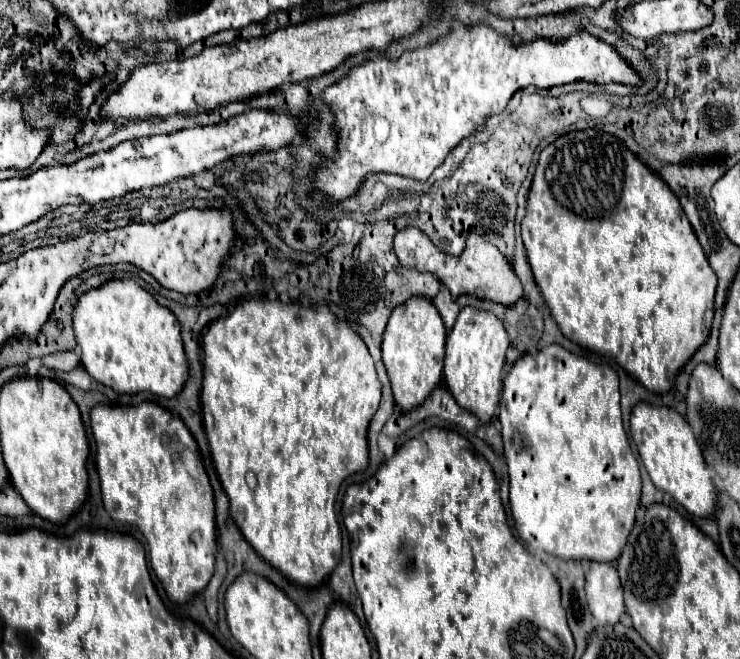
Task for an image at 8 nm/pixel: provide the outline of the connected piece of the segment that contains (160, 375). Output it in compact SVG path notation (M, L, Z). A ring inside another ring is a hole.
M108 280L84 292L72 310L80 362L100 384L120 394L154 392L174 396L188 376L180 322L134 280Z

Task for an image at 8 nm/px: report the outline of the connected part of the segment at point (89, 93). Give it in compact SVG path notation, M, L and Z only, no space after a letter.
M104 78L104 80L94 80L94 82L86 84L86 86L82 86L82 88L80 88L80 100L82 100L82 104L84 104L84 106L90 106L90 102L92 102L94 96L96 96L96 92L98 92L106 82L108 82L108 80Z

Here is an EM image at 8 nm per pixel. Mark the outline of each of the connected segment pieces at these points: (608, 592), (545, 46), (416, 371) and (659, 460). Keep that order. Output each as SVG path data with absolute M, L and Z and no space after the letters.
M590 562L586 572L586 598L590 612L600 626L616 624L626 612L616 566L610 562Z
M454 20L452 25L454 30L452 34L448 37L442 36L438 44L434 44L434 46L430 46L430 48L418 48L406 51L398 62L388 62L386 56L379 54L376 60L368 62L368 64L362 66L362 68L354 68L348 78L344 78L344 80L340 80L338 84L330 86L330 88L322 94L322 98L324 98L328 104L332 104L332 110L338 114L338 128L340 128L340 134L342 134L342 136L340 136L340 152L338 152L338 156L334 158L334 162L332 162L330 166L326 166L326 164L322 162L322 168L320 168L318 174L316 174L314 188L322 190L330 200L338 202L338 200L344 200L344 198L348 198L350 194L354 194L356 188L360 186L360 182L364 180L364 176L366 176L368 172L392 172L392 174L406 176L406 178L412 178L412 180L426 182L434 170L444 163L448 152L450 152L462 138L466 138L466 136L470 136L472 132L476 132L478 128L482 128L484 120L486 120L490 114L500 114L500 112L506 108L506 104L508 104L508 100L512 98L512 94L514 94L516 90L520 90L520 88L526 88L526 86L550 88L550 86L556 86L556 84L568 84L568 82L574 82L574 80L586 80L586 82L596 82L596 84L608 84L608 82L622 82L622 84L630 84L630 86L638 86L638 84L640 84L640 78L638 78L636 72L620 58L620 54L618 54L616 50L612 50L608 44L596 40L594 36L588 36L588 32L580 32L580 34L576 34L576 36L564 40L564 42L556 42L556 44L552 44L552 42L548 42L548 40L536 40L532 46L526 46L526 48L524 48L524 46L514 46L514 44L508 42L506 38L498 36L498 34L492 32L490 27L485 23L480 23L479 25L468 28L458 23L457 20Z
M414 296L392 310L392 316L384 330L382 360L388 370L394 400L402 410L412 410L420 406L428 398L432 388L438 386L442 378L444 342L446 342L446 326L432 300Z
M638 402L630 416L630 436L636 444L642 464L646 466L654 486L670 494L678 504L682 504L690 514L704 518L716 510L716 488L708 478L708 470L702 458L702 450L686 424L686 420L668 406L652 406L648 402Z

